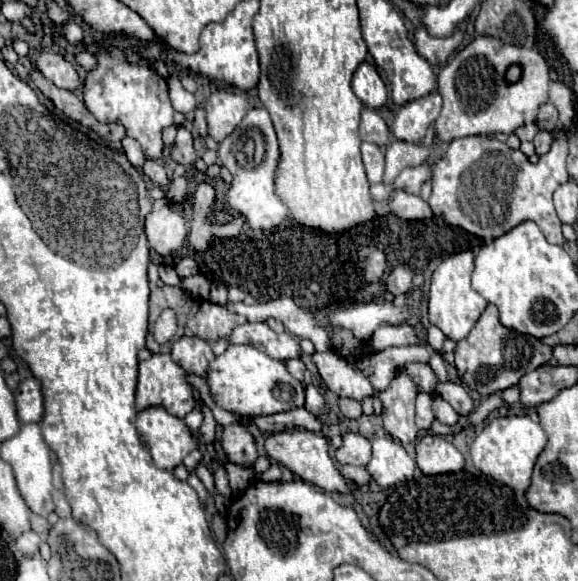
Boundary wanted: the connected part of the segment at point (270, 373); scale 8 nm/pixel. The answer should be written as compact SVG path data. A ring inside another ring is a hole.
M247 344L229 346L221 356L217 356L213 364L209 364L207 384L211 388L213 398L225 410L237 414L263 416L263 414L289 412L293 408L305 406L305 388L299 380L295 380L287 372L285 362L273 360L265 352Z

